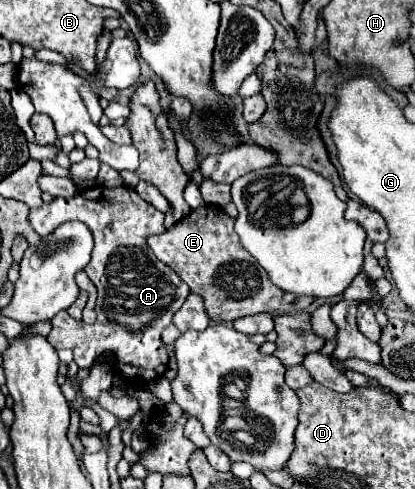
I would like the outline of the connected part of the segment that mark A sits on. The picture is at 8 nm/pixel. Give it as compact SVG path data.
M94 186L90 190L82 190L74 198L54 198L54 202L44 202L38 210L30 210L30 224L34 226L34 230L40 236L46 236L60 224L72 222L72 220L84 222L94 236L94 256L92 256L90 264L86 266L86 274L98 288L98 300L96 300L98 316L96 316L94 324L86 324L80 320L78 330L52 330L46 336L48 342L56 350L70 348L74 352L74 362L80 368L90 368L98 354L112 352L116 358L116 364L112 364L112 368L118 374L126 376L130 384L140 386L144 382L160 378L166 372L166 364L168 364L168 350L166 350L160 334L166 326L172 324L174 312L178 312L182 308L184 300L190 294L190 288L176 276L176 272L172 268L168 268L164 262L160 262L154 256L154 252L148 248L148 242L146 242L148 236L162 234L166 230L164 214L158 212L146 200L142 200L136 194L136 190L132 190L132 188L104 188L104 186Z

